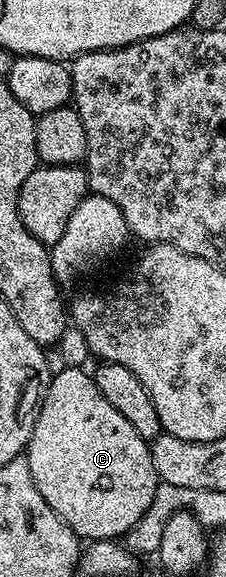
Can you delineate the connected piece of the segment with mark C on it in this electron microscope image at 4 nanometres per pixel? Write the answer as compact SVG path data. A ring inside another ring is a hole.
M72 364L65 365L63 370L57 370L49 377L48 390L44 393L44 399L40 405L40 411L36 417L34 424L34 432L28 441L28 449L26 457L30 464L30 472L34 484L38 488L38 492L42 492L42 496L46 500L46 504L50 504L50 508L58 515L64 523L76 533L76 537L81 540L120 540L126 531L134 528L134 524L138 524L138 520L142 520L142 516L146 512L146 508L150 508L150 504L154 500L154 492L158 485L158 479L154 472L154 464L152 463L152 451L149 443L145 442L142 436L138 436L138 432L134 432L134 428L126 419L124 419L117 410L114 409L107 401L106 396L102 396L102 392L98 392L98 384L95 377L91 373L88 374L84 370Z

